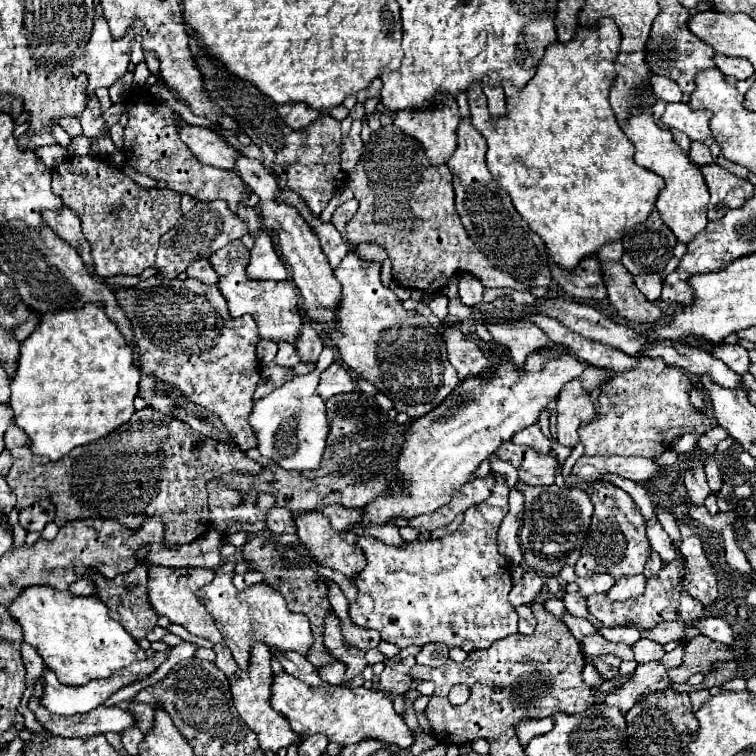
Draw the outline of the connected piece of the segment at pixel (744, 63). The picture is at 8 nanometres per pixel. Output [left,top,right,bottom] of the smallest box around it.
[716,55,754,79]

